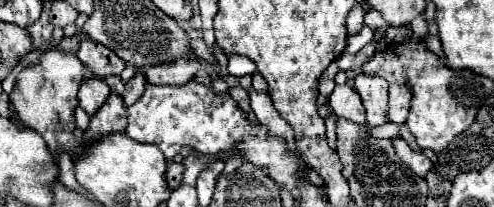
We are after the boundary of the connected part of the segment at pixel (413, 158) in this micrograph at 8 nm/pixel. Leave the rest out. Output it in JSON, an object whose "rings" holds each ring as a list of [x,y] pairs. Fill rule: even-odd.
{"rings":[[[395,139],[395,151],[397,151],[397,155],[401,157],[401,161],[403,163],[407,163],[409,167],[411,167],[411,171],[415,173],[415,175],[419,175],[419,177],[425,177],[431,169],[433,169],[433,163],[431,163],[431,159],[427,159],[421,151],[417,153],[417,151],[413,151],[403,139]]]}

